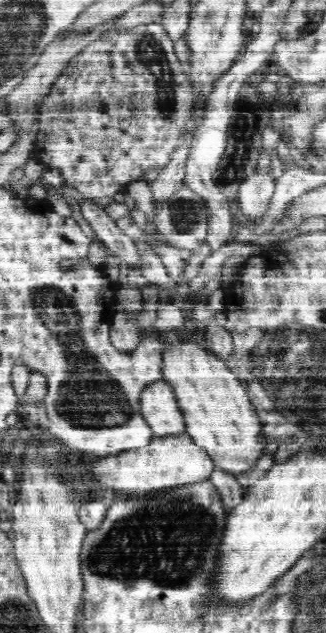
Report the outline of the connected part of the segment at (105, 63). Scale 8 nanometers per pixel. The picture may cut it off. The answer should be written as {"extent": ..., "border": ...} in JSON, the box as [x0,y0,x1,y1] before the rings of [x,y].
{"extent":[34,22,192,200],"border":[[[160,22],[135,26],[131,30],[108,31],[67,64],[62,72],[62,77],[53,83],[50,92],[43,98],[39,110],[39,132],[34,144],[34,154],[43,166],[59,170],[64,184],[75,188],[81,196],[85,196],[88,200],[103,198],[103,196],[119,197],[123,193],[127,182],[143,177],[153,167],[163,169],[167,165],[167,160],[181,145],[179,132],[181,128],[188,126],[188,122],[184,122],[184,117],[188,116],[189,105],[191,104],[192,96],[189,96],[187,89],[187,74],[184,64],[177,59],[174,42],[164,32],[163,25]]]}

